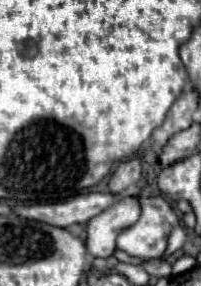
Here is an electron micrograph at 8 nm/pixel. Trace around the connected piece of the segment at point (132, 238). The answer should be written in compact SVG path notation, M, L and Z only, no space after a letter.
M144 197L140 219L136 221L136 225L124 229L116 245L132 257L162 257L170 231L178 223L180 219L174 213L170 201L166 201L164 197Z

